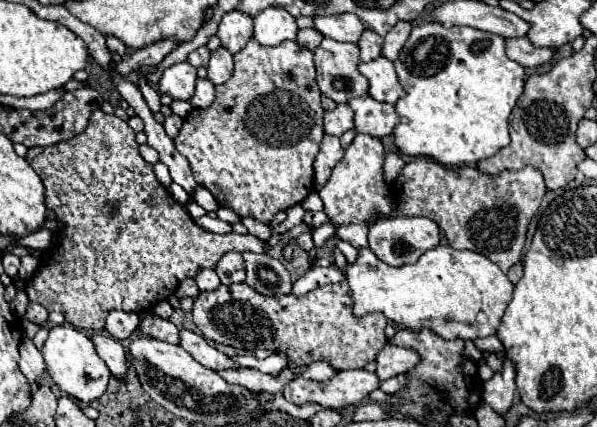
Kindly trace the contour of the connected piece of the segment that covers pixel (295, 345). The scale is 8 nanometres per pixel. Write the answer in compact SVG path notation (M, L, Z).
M347 282L327 284L315 288L303 296L281 294L279 298L267 298L251 286L231 284L219 286L213 292L201 292L193 306L193 322L205 338L227 344L239 350L277 350L287 358L287 366L309 366L311 362L325 360L335 370L363 368L375 360L377 352L387 344L383 314L353 314L351 290Z

